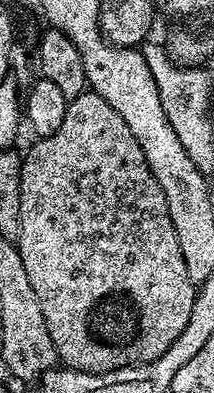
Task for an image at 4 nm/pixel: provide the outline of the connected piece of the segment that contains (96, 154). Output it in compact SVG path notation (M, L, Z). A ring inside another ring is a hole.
M87 88L76 99L68 101L61 128L57 128L53 136L45 136L32 143L19 166L17 197L21 204L21 224L17 245L21 264L25 264L29 284L33 284L33 293L37 295L37 304L41 304L41 313L45 315L45 328L55 345L58 361L69 370L104 374L117 368L157 360L157 356L167 351L169 344L185 332L185 324L189 324L189 315L193 312L197 286L189 280L189 272L185 269L185 256L181 256L181 244L177 244L177 232L173 232L173 220L169 220L165 192L161 192L161 184L157 184L145 160L145 152L141 152L141 144L137 144L137 136L129 132L129 124L121 120L121 115L108 102Z

